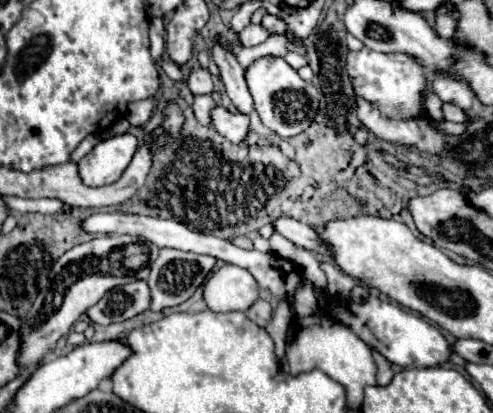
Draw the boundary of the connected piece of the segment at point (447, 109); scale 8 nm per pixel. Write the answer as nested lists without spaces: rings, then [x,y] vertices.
[[[443,104],[443,114],[451,122],[469,122],[471,120],[465,110],[461,110],[461,108],[453,106],[453,104]]]

